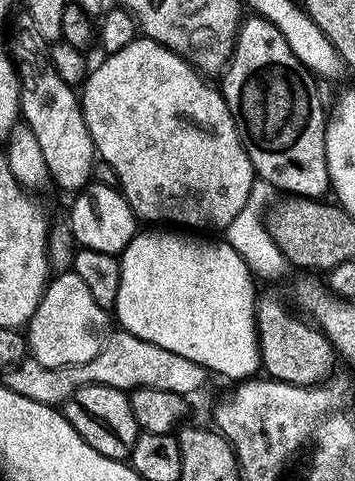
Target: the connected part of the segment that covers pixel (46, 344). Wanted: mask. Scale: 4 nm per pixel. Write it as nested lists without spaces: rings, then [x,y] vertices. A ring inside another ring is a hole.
[[[61,272],[50,277],[39,304],[27,323],[27,350],[47,368],[87,364],[103,348],[111,333],[110,315],[95,302],[91,291],[74,272]]]

